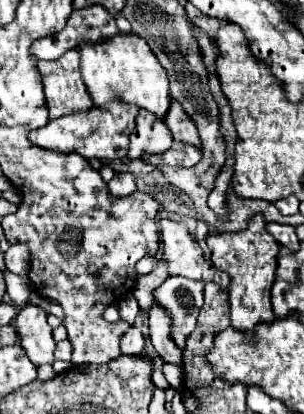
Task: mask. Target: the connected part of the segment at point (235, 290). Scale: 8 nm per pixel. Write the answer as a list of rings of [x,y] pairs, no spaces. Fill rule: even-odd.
[[[254,219],[250,227],[238,235],[208,235],[208,247],[212,249],[212,263],[230,275],[228,301],[230,301],[230,321],[236,331],[252,331],[256,325],[272,323],[274,313],[270,305],[270,287],[276,273],[278,243],[266,231],[262,219]]]

